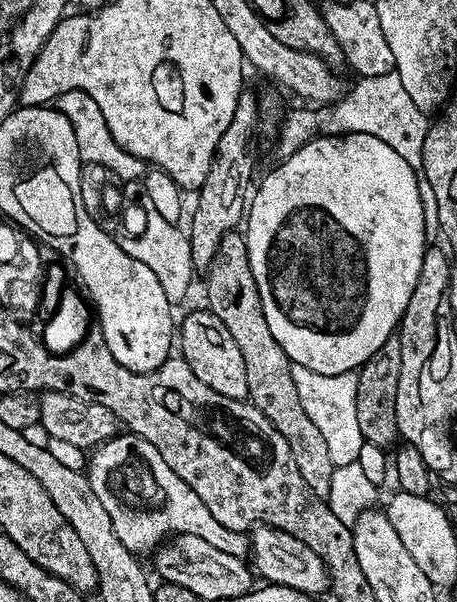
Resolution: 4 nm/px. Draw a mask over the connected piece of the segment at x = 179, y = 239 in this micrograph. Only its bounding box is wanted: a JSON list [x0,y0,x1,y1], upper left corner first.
[118,188,194,304]

